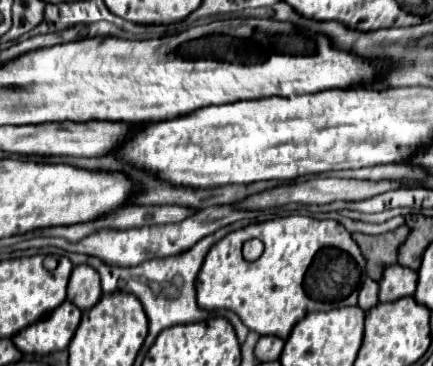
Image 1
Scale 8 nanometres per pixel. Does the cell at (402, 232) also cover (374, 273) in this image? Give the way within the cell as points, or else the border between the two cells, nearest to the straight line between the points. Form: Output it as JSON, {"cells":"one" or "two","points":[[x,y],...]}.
{"cells":"one","points":[[380,251]]}

